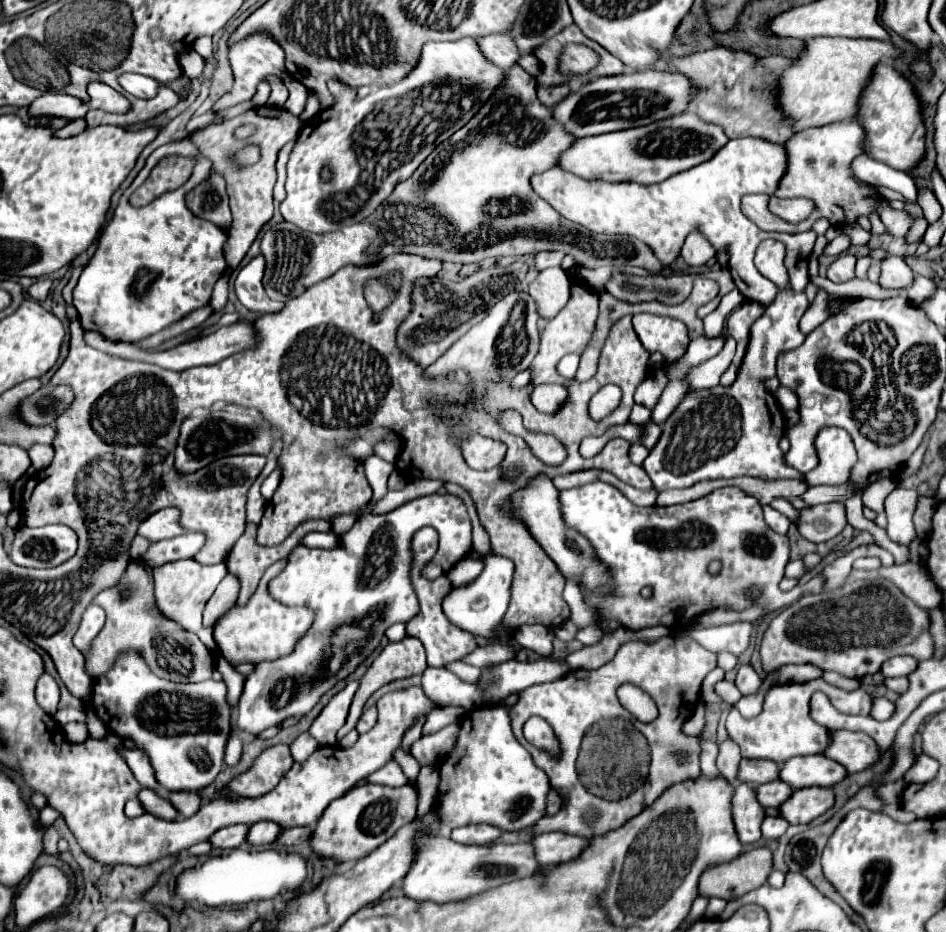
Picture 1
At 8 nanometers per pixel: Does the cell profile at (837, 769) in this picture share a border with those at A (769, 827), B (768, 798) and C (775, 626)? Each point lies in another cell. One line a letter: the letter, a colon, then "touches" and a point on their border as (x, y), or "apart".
A: apart
B: touches (787, 784)
C: apart

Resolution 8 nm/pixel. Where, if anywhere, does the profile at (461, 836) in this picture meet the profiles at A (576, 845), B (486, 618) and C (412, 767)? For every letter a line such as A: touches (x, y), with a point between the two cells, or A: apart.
A: apart
B: apart
C: apart

